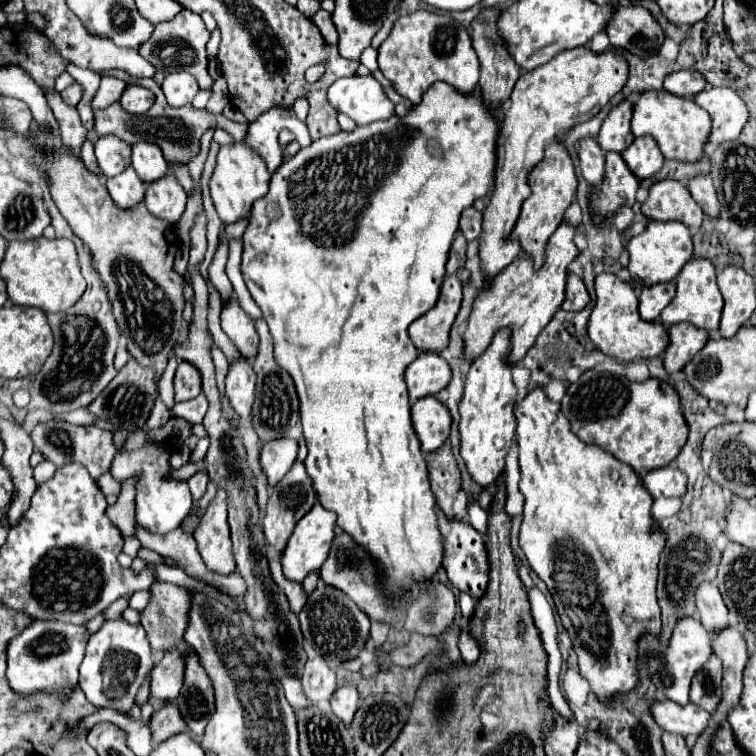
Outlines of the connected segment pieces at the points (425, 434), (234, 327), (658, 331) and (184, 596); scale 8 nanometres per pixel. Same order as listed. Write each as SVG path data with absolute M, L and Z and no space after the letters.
M425 396L411 406L413 428L421 442L421 452L437 450L447 438L451 430L451 414L443 402L435 396Z
M237 302L225 304L225 308L221 312L221 326L223 326L223 332L237 346L237 350L249 362L253 362L255 354L259 350L259 336L253 328L253 320L243 312L243 308Z
M599 274L595 278L597 304L589 318L589 338L607 356L621 362L649 360L661 356L669 346L669 334L659 320L647 322L639 316L637 296L627 282L621 282L615 274Z
M157 582L151 594L149 606L141 612L141 626L147 632L151 650L161 656L183 640L187 612L191 610L191 592L175 584Z

